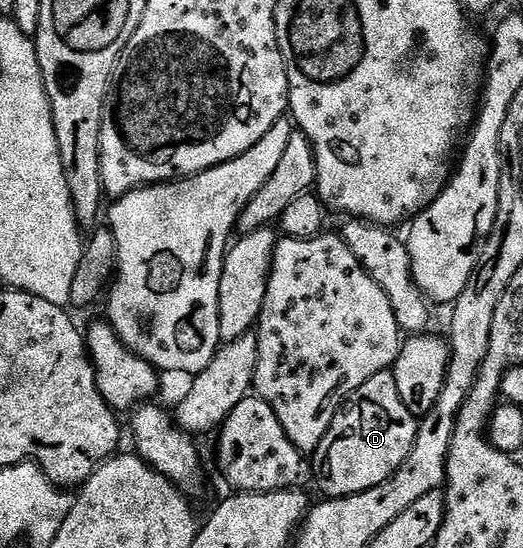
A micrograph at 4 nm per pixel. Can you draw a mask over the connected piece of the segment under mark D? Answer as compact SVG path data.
M387 370L368 378L364 386L360 386L348 397L345 404L336 414L330 432L324 434L320 446L312 454L312 472L318 479L318 488L326 498L335 496L351 496L364 490L372 490L380 486L388 478L392 478L395 470L403 464L416 442L419 417L413 416L404 406L400 398L400 390L396 390L396 378L393 371Z

